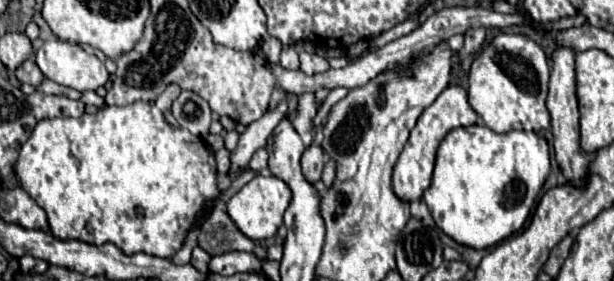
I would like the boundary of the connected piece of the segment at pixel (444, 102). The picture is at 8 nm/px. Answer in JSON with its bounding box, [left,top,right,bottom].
[392,86,478,202]

